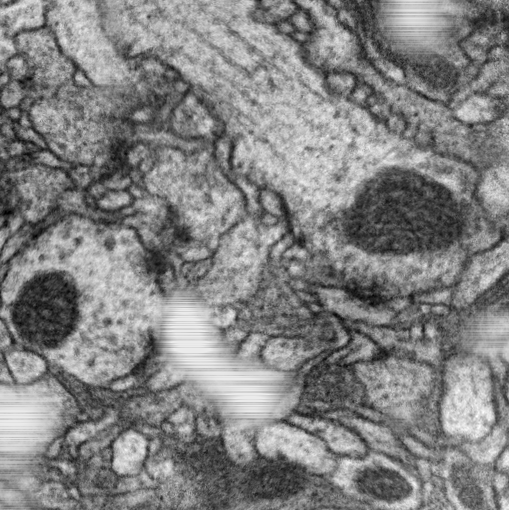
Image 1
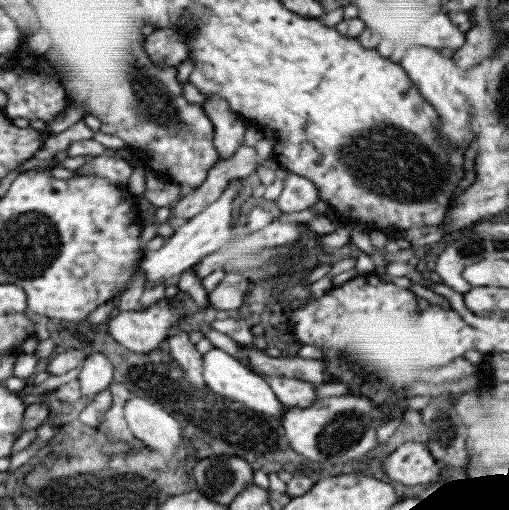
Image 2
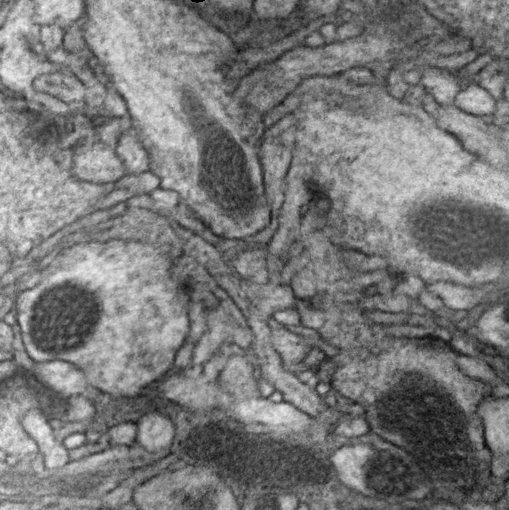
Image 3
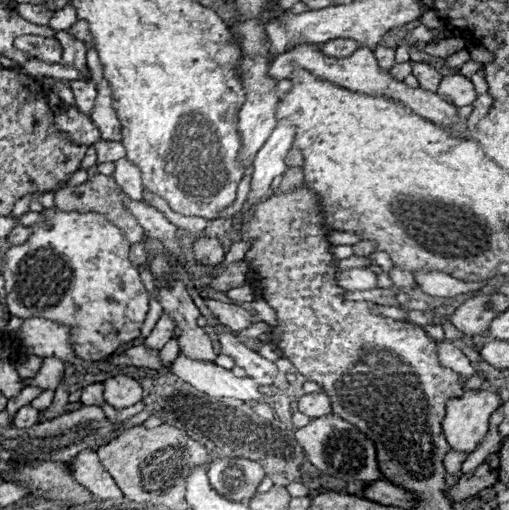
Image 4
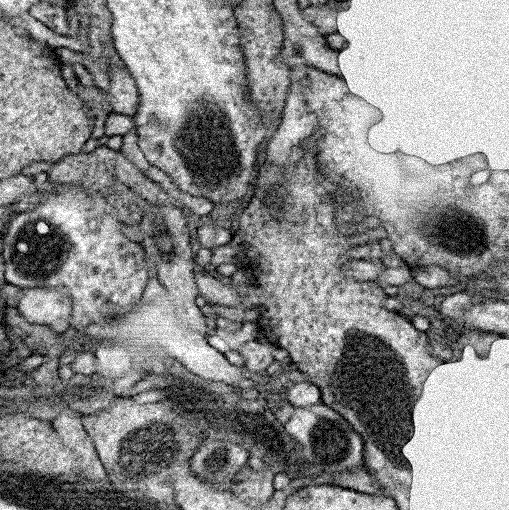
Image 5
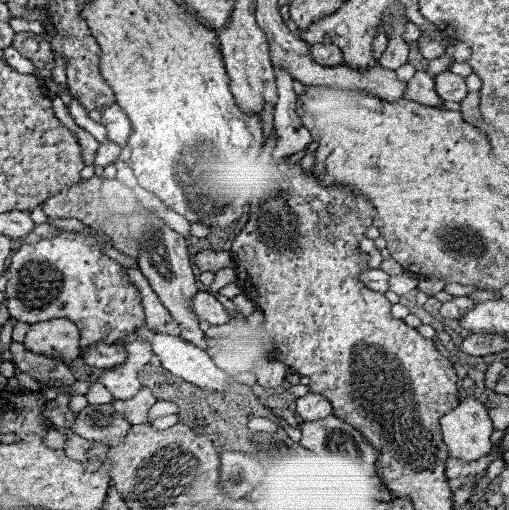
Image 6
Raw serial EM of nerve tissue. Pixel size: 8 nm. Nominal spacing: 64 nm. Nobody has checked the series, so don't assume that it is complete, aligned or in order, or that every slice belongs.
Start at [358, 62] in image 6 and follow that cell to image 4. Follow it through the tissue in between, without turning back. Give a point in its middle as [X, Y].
[365, 21]

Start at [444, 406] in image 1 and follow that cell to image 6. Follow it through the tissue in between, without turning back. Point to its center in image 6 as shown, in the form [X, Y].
[467, 431]

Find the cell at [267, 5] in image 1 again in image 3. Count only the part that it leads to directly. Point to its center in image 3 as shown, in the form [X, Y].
[326, 3]

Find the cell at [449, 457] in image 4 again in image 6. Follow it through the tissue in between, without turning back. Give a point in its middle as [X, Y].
[456, 470]

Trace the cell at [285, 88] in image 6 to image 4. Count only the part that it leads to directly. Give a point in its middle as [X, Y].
[270, 162]

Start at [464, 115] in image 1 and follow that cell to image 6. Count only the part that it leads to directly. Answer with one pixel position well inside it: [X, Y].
[451, 88]

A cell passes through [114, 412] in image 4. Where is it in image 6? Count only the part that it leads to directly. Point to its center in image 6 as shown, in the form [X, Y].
[136, 410]

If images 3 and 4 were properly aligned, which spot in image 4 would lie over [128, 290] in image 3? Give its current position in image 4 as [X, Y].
[100, 261]

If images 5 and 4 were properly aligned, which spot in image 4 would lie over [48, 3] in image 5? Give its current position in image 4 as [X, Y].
[32, 31]

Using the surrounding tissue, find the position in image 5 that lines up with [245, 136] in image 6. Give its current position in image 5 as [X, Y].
[254, 117]

